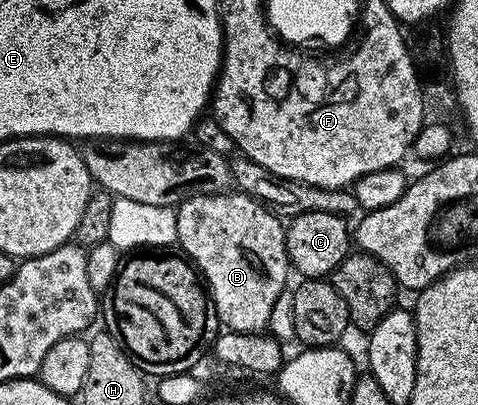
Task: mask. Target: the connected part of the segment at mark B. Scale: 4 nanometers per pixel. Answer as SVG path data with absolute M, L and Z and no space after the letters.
M238 189L222 195L194 195L184 199L178 204L175 216L178 246L207 280L220 324L229 331L266 332L277 297L289 287L284 220L272 208Z

